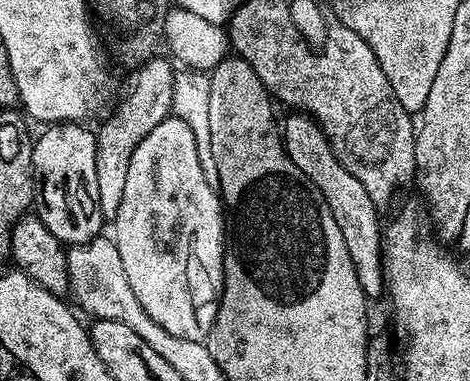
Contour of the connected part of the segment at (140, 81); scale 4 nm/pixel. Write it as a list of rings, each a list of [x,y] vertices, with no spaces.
[[[151,57],[133,72],[134,84],[122,99],[122,104],[105,116],[102,128],[97,128],[96,141],[96,189],[100,192],[100,213],[103,220],[112,221],[120,213],[120,201],[124,201],[124,185],[128,182],[128,165],[136,154],[136,145],[172,115],[172,85],[175,64],[169,58]]]

